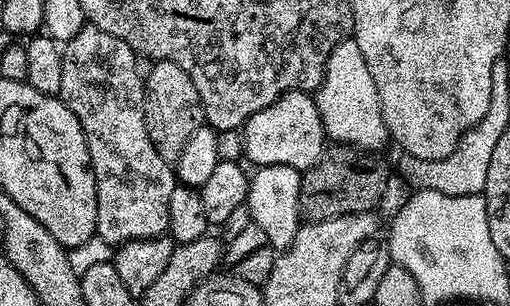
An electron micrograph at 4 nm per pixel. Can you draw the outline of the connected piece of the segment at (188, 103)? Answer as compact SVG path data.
M153 61L149 66L152 67L146 70L146 77L143 79L144 123L158 156L162 156L162 160L170 164L175 164L178 156L182 156L182 148L186 148L186 140L190 140L190 136L194 136L194 132L198 132L198 128L205 125L204 105L198 96L198 88L194 88L194 80L190 80L190 76L186 76L186 72L178 68L178 64Z

